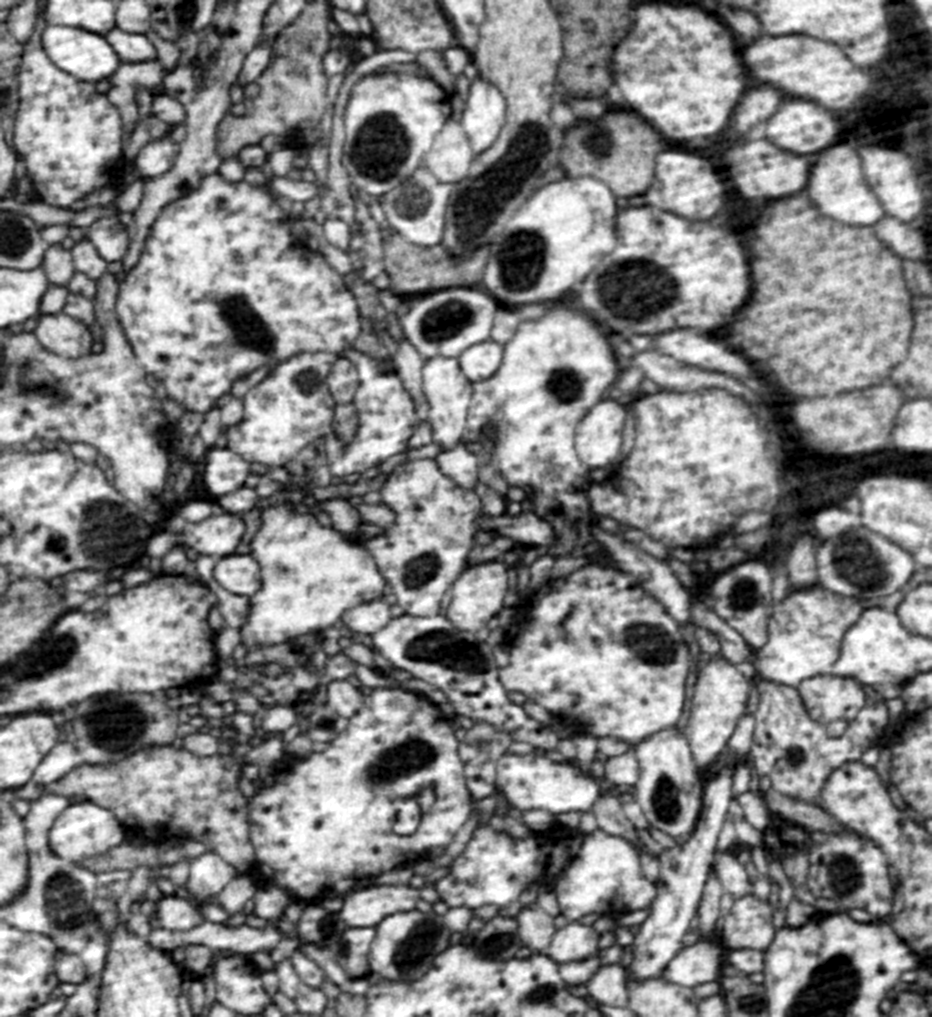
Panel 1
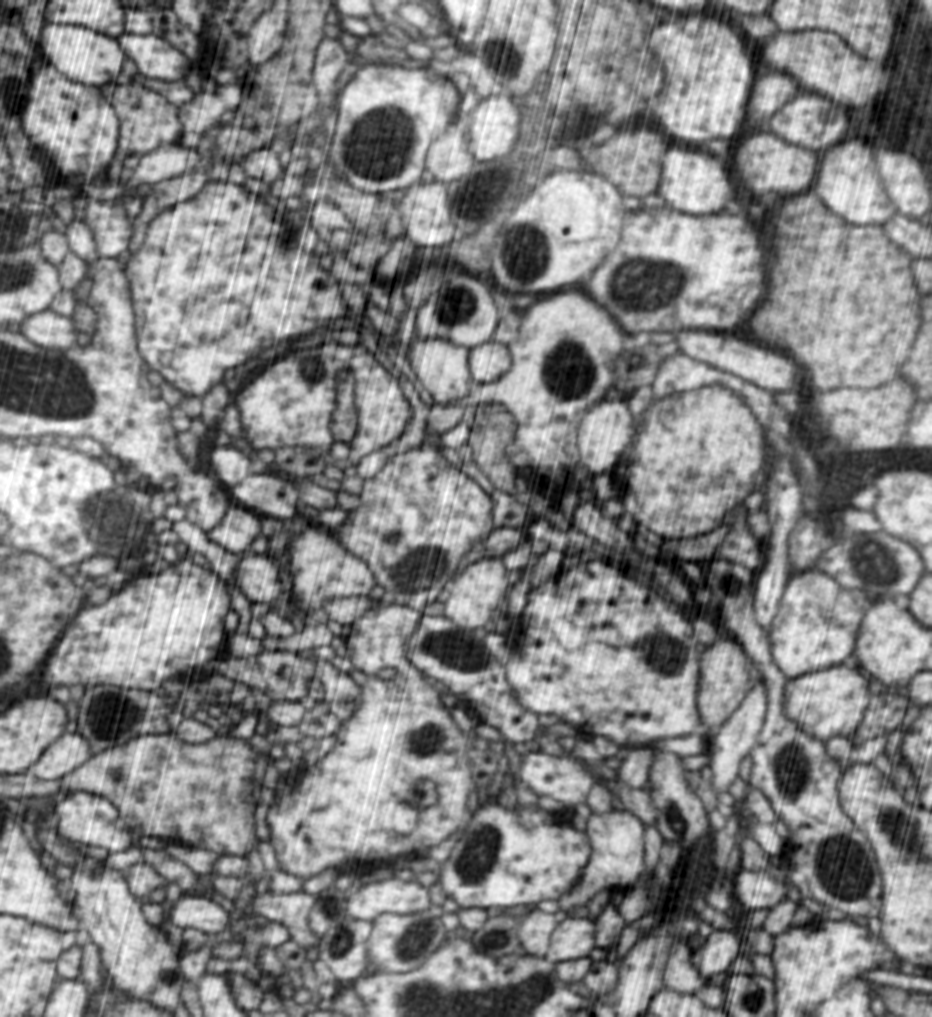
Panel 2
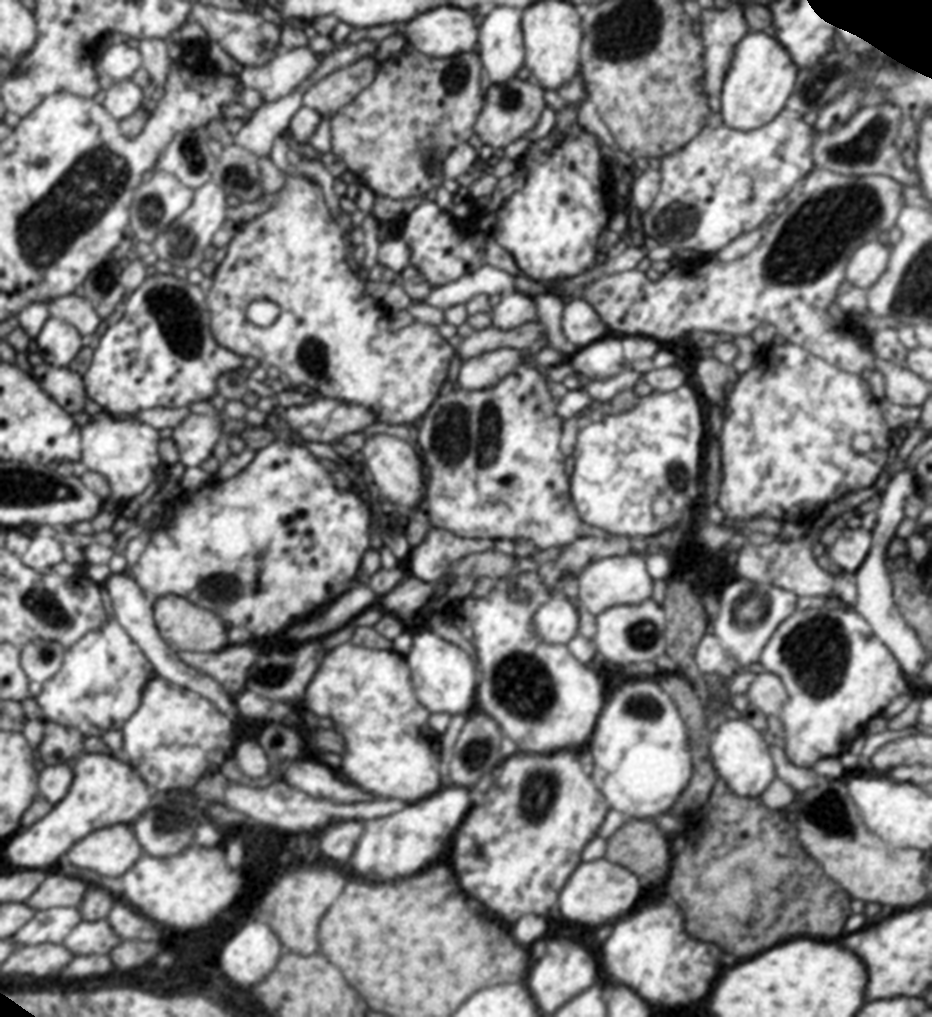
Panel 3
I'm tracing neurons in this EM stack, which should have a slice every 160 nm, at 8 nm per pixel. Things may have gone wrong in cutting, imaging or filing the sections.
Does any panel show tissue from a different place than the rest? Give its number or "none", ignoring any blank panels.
none

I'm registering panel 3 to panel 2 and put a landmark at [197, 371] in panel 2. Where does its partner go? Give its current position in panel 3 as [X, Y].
[735, 371]

